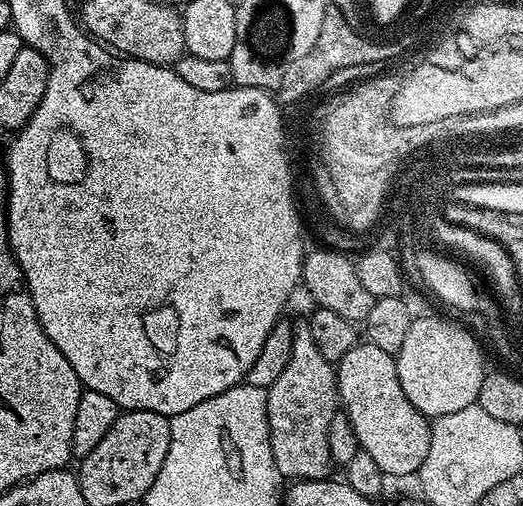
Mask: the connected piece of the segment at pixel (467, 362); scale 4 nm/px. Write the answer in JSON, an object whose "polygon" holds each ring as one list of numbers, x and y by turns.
{"polygon":[[416,316,405,335,405,343,401,343,401,351,394,354,401,391,429,419,450,415,474,403,475,390,480,385,479,353,471,338,462,333,462,327,443,317]]}

